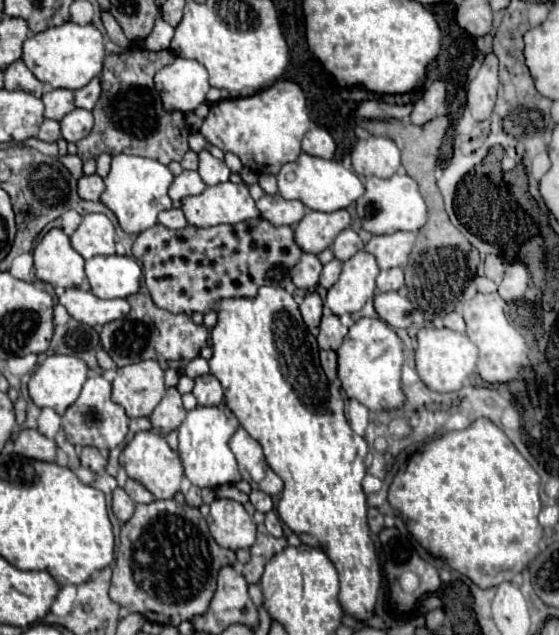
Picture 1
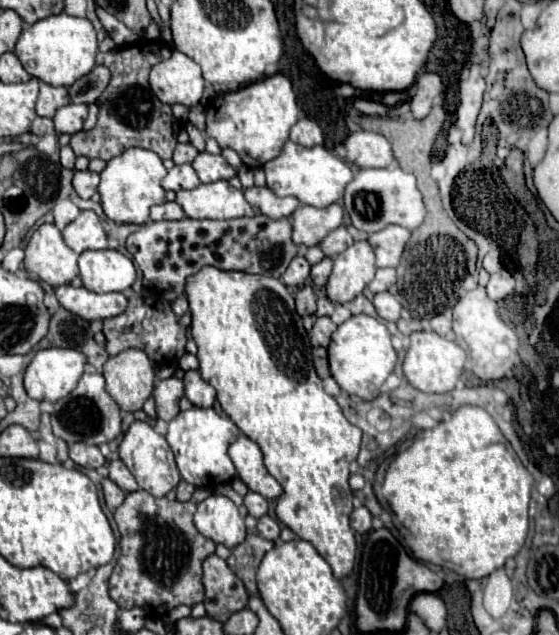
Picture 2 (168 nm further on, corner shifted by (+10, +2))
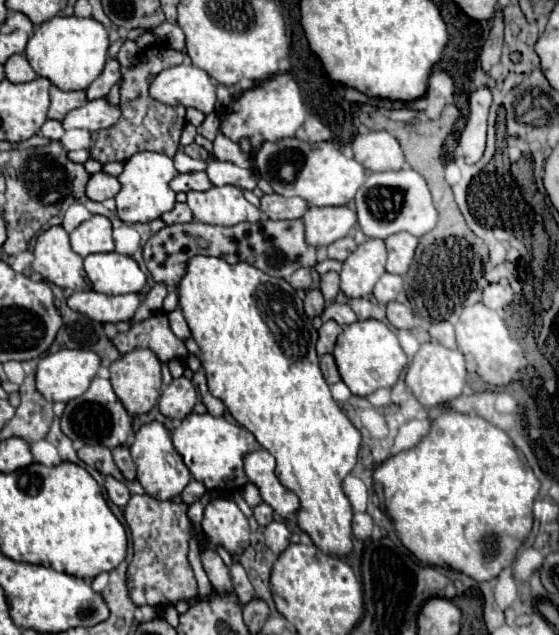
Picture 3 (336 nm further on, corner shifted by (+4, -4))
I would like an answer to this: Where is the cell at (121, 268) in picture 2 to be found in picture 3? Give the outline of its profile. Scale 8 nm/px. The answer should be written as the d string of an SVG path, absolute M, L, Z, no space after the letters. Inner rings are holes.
M89 254L85 258L85 272L95 292L103 294L129 294L141 292L145 286L145 274L139 264L123 254Z

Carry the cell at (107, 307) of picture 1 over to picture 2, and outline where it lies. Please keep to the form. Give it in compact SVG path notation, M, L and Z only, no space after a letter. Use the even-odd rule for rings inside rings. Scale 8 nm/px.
M71 284L57 286L55 296L61 306L65 306L69 312L73 312L89 322L119 316L127 306L127 298L121 292L97 294L97 292L91 292L83 286L73 288Z

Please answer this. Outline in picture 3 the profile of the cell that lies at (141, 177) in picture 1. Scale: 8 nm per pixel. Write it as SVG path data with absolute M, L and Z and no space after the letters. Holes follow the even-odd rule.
M137 152L135 156L131 156L123 166L123 172L119 174L121 190L115 194L117 218L135 224L135 222L151 222L159 218L163 212L169 212L175 206L175 192L169 188L169 182L177 174L179 172L175 170L173 160L167 158L165 154Z

